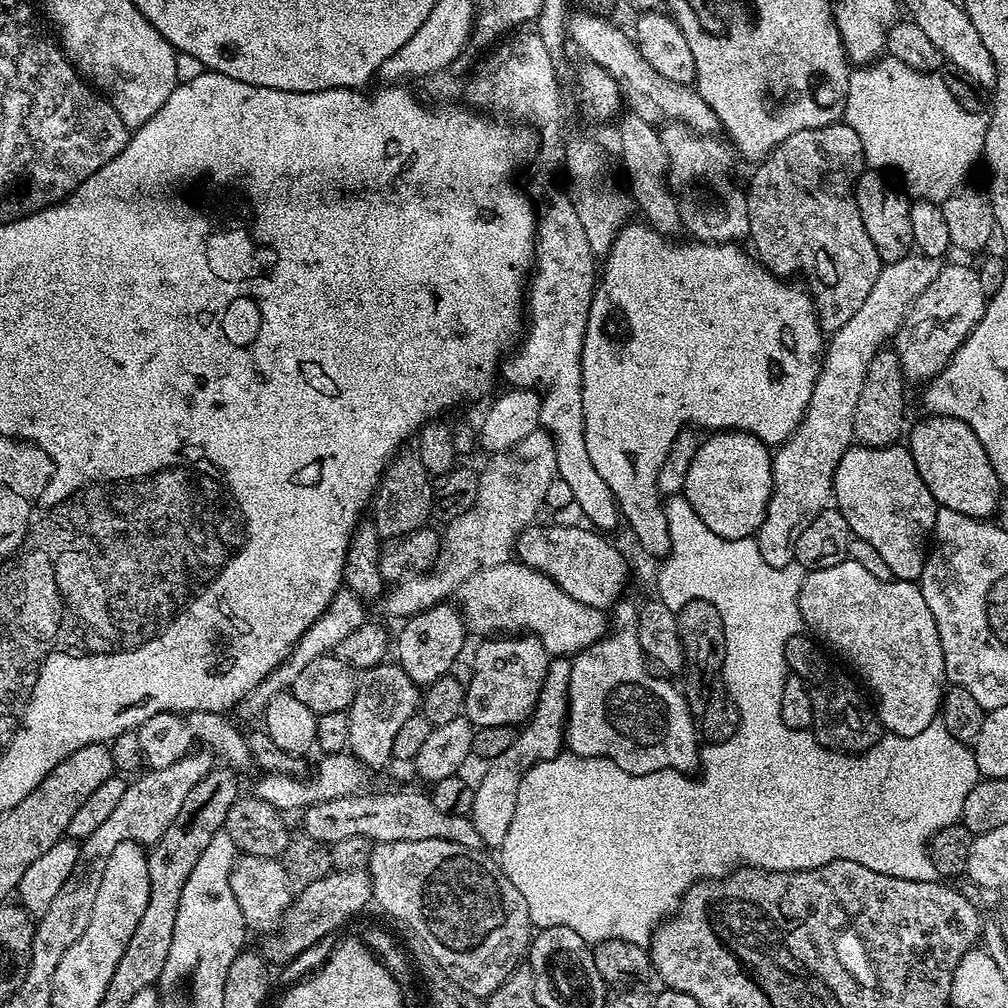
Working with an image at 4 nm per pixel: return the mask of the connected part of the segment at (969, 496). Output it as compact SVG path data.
M928 414L925 417L925 420L920 420L913 426L912 437L906 440L906 444L918 466L918 474L922 474L922 478L928 489L932 491L932 496L936 499L937 505L940 508L958 510L967 516L977 518L995 517L1002 503L1002 497L1000 497L1002 481L1000 475L996 472L996 468L990 462L988 451L984 449L972 427L965 420L960 420L954 416Z

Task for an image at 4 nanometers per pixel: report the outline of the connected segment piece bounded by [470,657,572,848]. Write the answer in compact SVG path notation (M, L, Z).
M551 657L539 691L538 702L527 724L518 731L513 746L490 760L482 774L480 784L475 785L475 800L470 818L481 836L481 841L493 848L500 847L509 833L510 823L518 806L518 793L522 778L538 762L553 760L564 748L564 729L567 728L569 708L569 682L572 662L569 657Z

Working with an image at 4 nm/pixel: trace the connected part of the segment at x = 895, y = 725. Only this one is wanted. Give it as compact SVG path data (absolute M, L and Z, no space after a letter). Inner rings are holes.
M851 558L829 568L809 571L800 591L800 615L803 623L807 627L809 624L821 641L829 640L853 664L851 667L870 692L872 687L871 695L885 729L898 736L907 736L926 730L926 726L933 724L941 715L946 691L944 655L934 614L930 614L926 598L922 598L919 583L899 578L887 579L883 580L873 569Z

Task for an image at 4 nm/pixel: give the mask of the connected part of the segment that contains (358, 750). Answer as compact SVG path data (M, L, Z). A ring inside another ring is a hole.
M385 662L363 669L358 676L354 702L347 710L350 722L348 748L352 755L368 770L389 763L392 760L394 738L402 722L417 715L421 704L421 689L408 677L406 670L400 668L399 663Z

